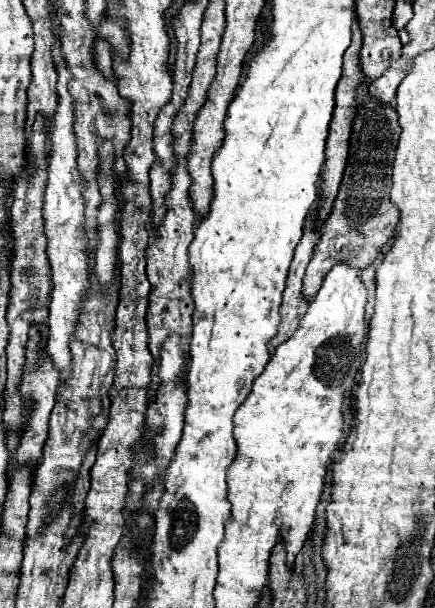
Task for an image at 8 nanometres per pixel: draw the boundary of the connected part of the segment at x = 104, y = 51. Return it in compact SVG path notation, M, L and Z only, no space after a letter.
M97 40L93 54L95 54L95 62L97 62L99 70L105 76L111 76L113 74L113 68L111 68L111 46L105 40Z

